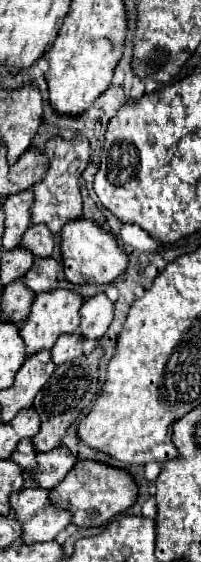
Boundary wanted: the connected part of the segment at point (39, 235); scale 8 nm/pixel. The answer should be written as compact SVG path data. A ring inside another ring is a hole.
M30 225L20 241L22 249L28 249L34 257L50 257L54 249L54 237L44 225Z

